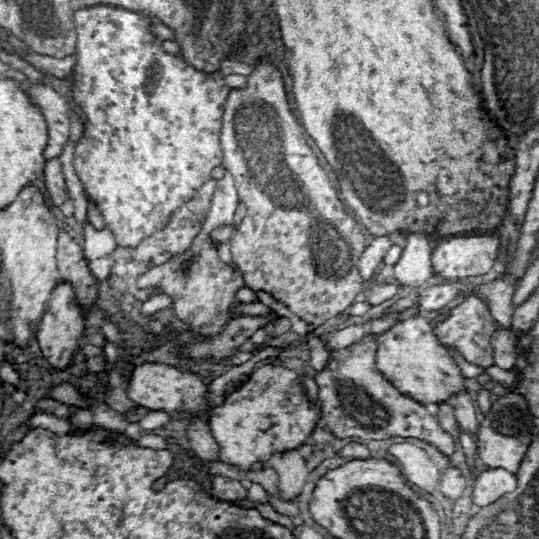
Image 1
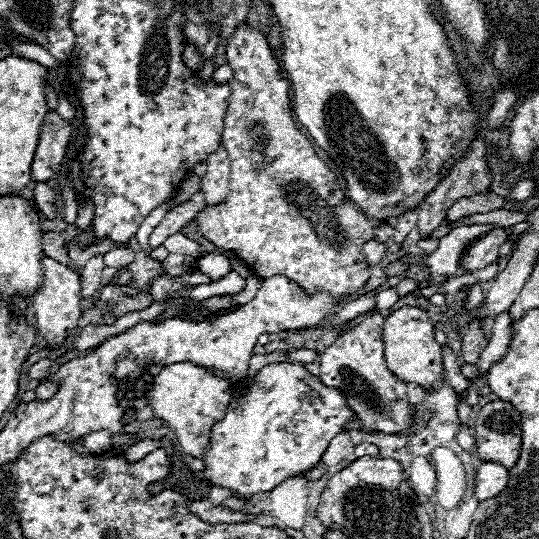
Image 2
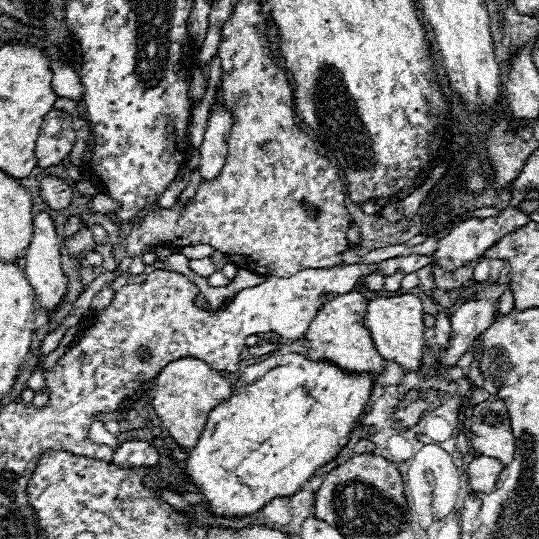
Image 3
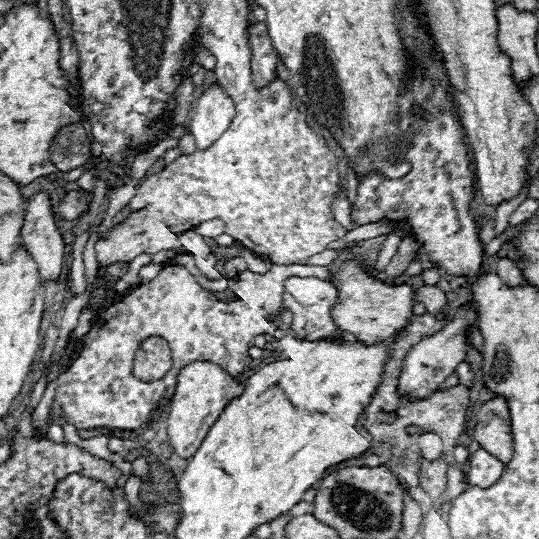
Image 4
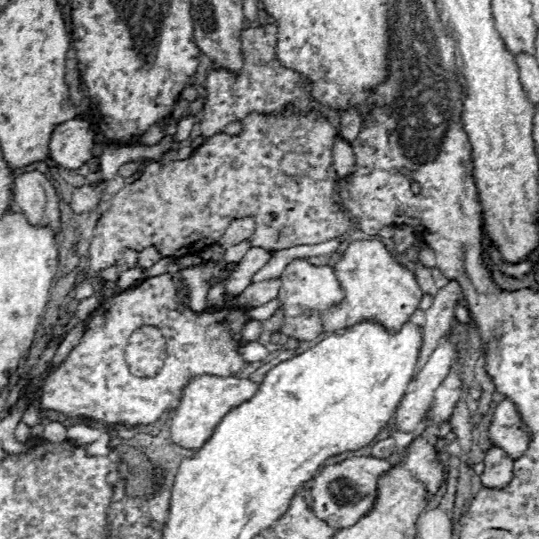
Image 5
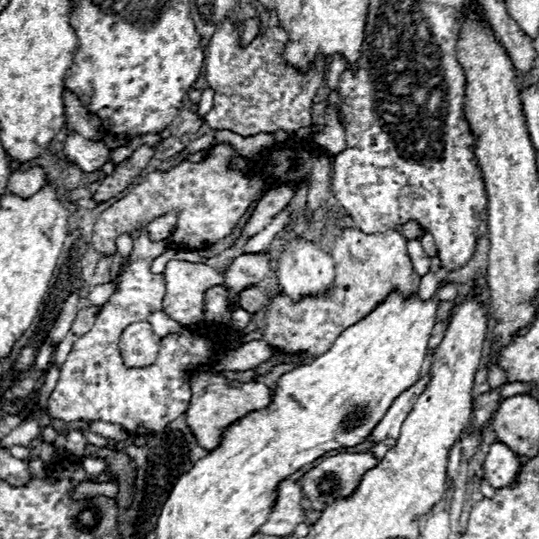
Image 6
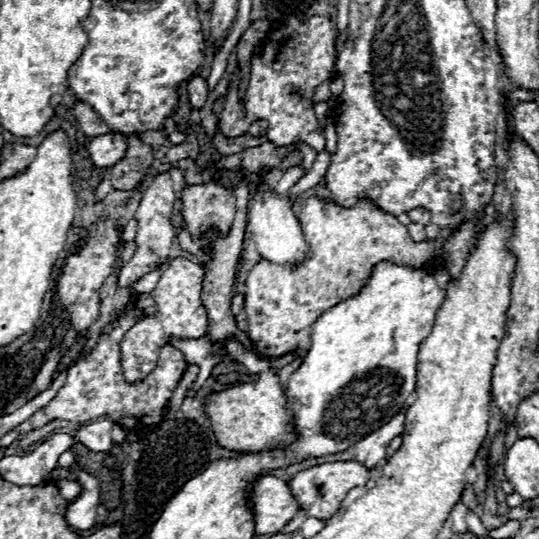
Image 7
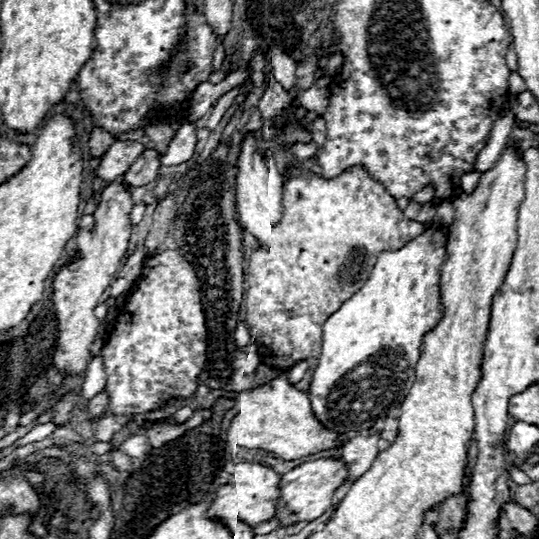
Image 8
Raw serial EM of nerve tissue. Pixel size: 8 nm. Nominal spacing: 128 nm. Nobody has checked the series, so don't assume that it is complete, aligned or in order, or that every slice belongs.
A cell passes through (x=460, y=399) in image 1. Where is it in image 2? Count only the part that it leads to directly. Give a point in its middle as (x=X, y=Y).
(x=454, y=377)

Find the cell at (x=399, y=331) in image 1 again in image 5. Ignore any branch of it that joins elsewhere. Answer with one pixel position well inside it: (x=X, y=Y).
(x=377, y=289)

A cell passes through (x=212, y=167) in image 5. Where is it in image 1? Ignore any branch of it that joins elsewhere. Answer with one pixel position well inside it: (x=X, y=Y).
(x=294, y=237)

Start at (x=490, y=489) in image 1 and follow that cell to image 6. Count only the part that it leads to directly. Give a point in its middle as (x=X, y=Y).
(x=501, y=467)

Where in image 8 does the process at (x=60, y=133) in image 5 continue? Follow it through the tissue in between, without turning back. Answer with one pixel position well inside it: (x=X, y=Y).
(x=115, y=164)

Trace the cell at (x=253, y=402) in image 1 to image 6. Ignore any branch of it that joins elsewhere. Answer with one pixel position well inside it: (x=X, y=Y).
(x=327, y=406)

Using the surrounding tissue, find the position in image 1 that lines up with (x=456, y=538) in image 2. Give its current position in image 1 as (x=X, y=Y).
(x=459, y=537)

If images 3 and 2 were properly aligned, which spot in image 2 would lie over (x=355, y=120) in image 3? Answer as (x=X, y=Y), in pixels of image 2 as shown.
(x=356, y=119)

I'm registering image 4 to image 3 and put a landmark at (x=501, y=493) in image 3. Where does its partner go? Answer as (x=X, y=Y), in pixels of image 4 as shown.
(x=501, y=494)

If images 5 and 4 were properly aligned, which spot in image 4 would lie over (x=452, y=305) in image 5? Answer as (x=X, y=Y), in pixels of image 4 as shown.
(x=450, y=299)

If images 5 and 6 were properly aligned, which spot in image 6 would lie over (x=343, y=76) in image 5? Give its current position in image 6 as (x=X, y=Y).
(x=334, y=87)

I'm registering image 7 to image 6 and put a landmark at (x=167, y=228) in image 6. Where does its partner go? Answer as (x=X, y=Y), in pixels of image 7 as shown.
(x=169, y=231)

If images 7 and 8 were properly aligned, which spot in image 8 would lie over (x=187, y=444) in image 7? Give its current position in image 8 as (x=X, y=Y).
(x=191, y=461)

